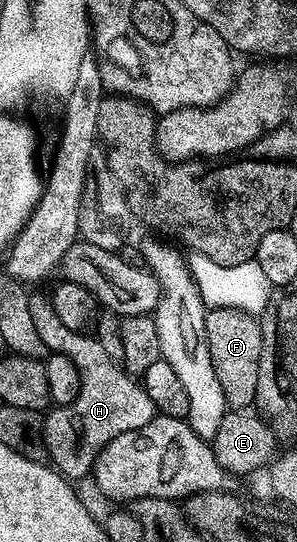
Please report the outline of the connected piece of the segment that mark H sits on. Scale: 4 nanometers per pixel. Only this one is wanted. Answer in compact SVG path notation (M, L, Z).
M41 296L32 297L31 318L35 321L39 338L45 340L46 349L71 358L79 370L79 398L70 404L54 407L43 420L45 445L52 467L70 481L78 482L92 473L101 451L112 440L147 426L158 411L151 398L147 398L144 387L119 366L118 361L111 359L97 339L89 334L67 330L67 326L53 316L52 303L46 297L45 300Z

